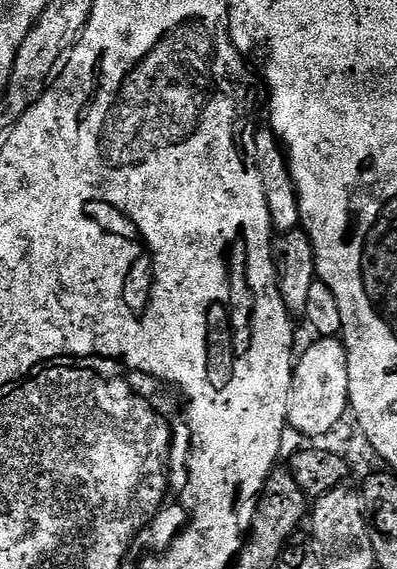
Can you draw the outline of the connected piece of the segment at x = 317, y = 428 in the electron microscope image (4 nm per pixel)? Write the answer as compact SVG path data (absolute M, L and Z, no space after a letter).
M316 337L307 351L298 355L291 376L291 395L287 405L289 426L305 437L321 437L349 412L349 364L347 350L339 338Z

